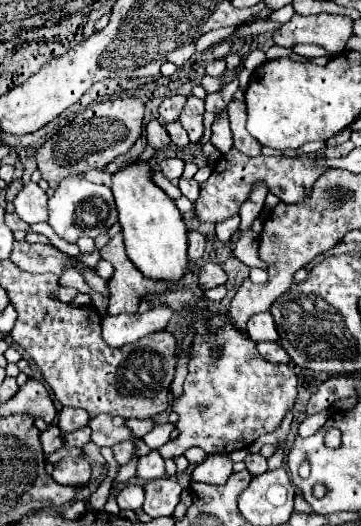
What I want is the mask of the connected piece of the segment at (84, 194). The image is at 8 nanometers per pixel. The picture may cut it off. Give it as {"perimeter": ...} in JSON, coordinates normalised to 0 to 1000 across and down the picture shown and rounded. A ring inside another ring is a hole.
{"perimeter":[[[227,335],[177,338],[150,373],[133,380],[133,426],[172,456],[194,464],[211,464],[222,449],[266,452],[288,445],[321,422],[321,411],[321,388],[305,357],[294,357],[288,350],[255,350]]]}

